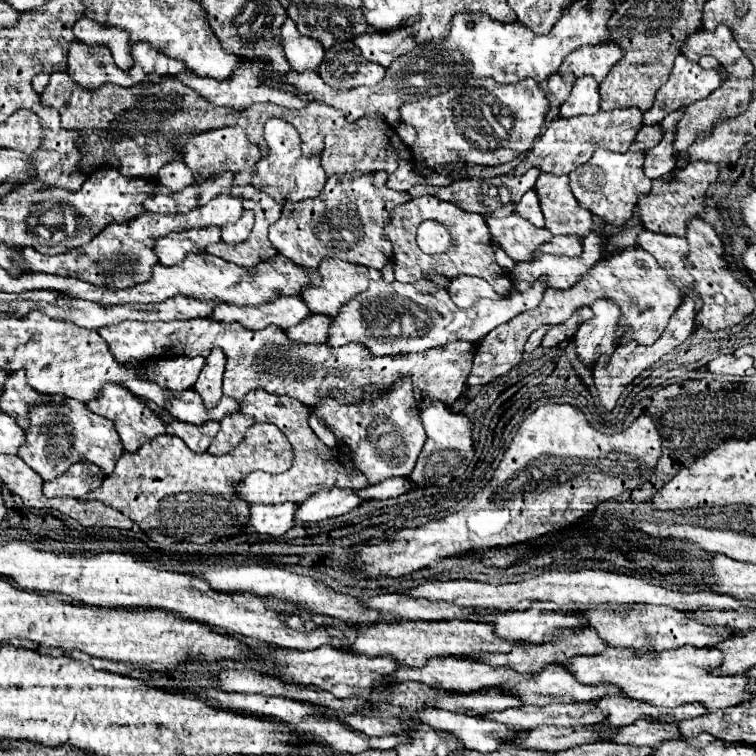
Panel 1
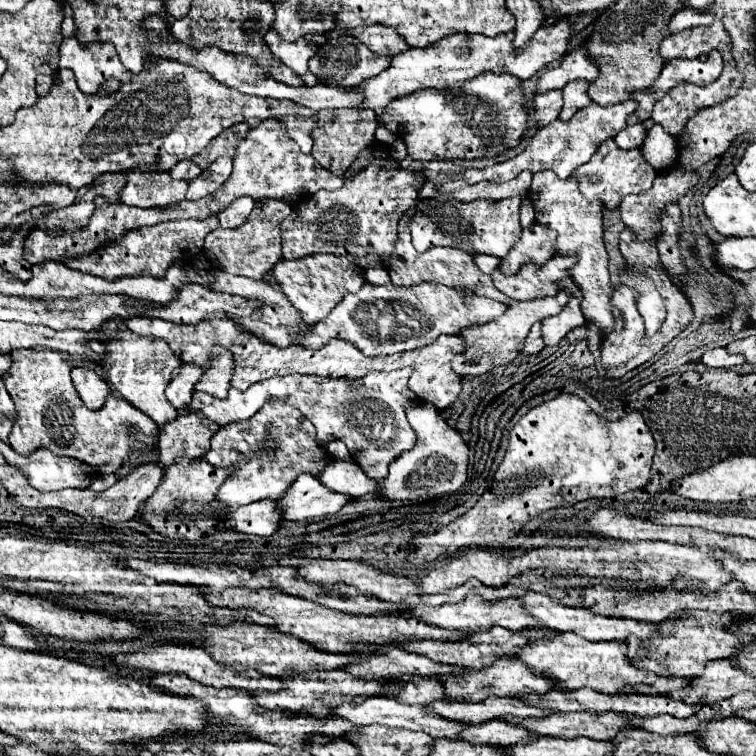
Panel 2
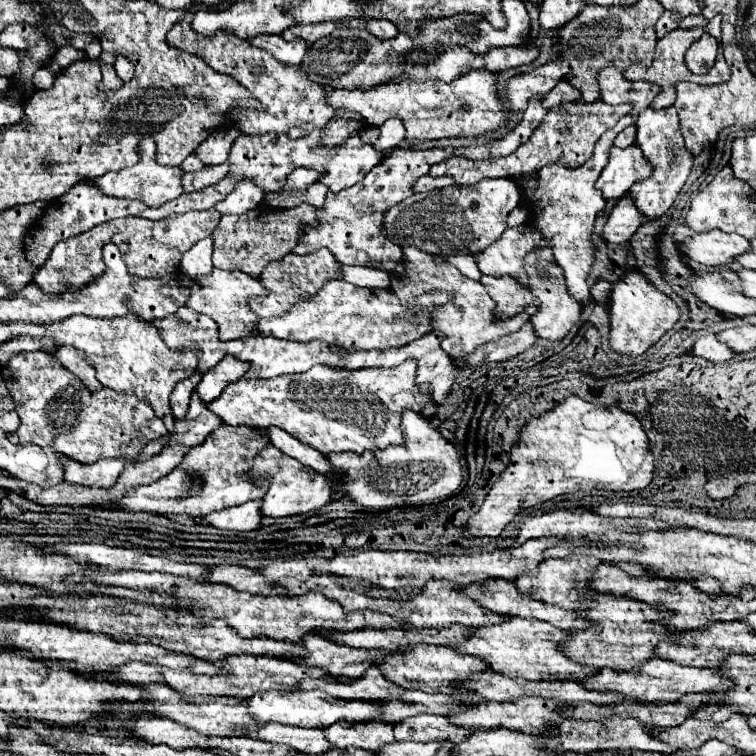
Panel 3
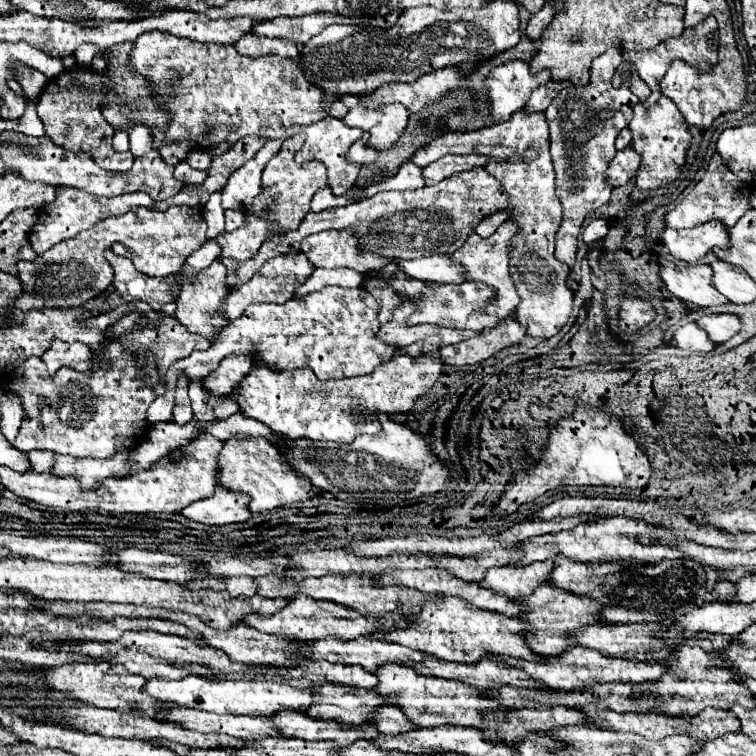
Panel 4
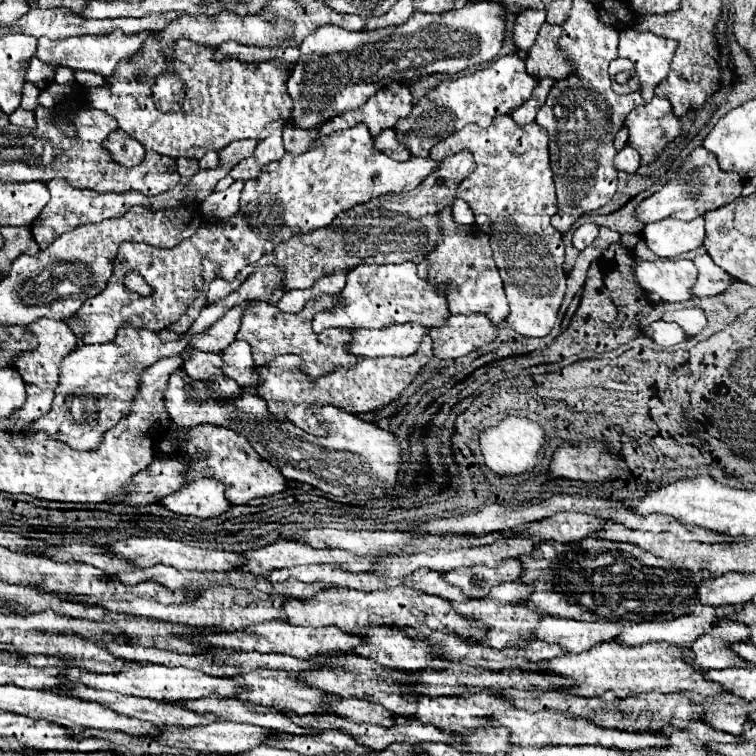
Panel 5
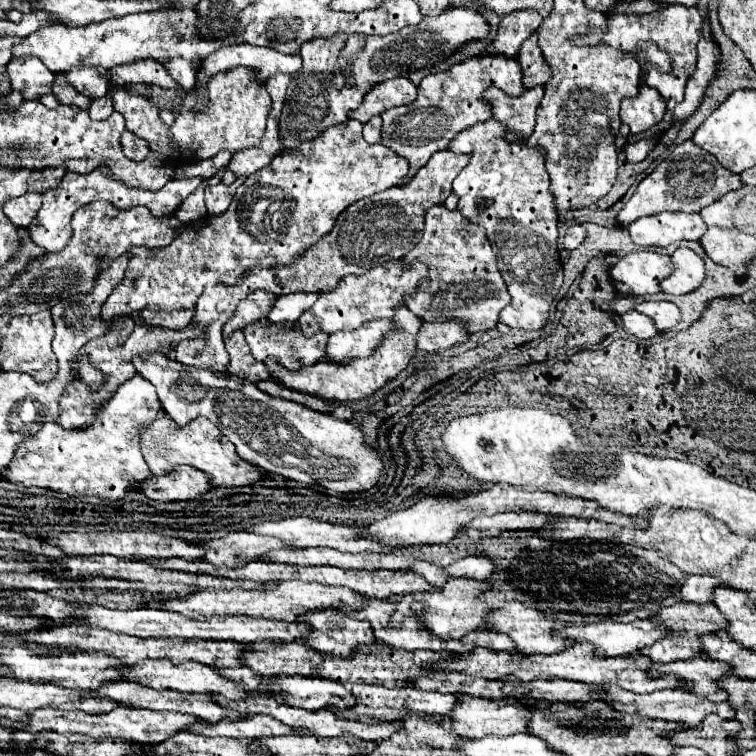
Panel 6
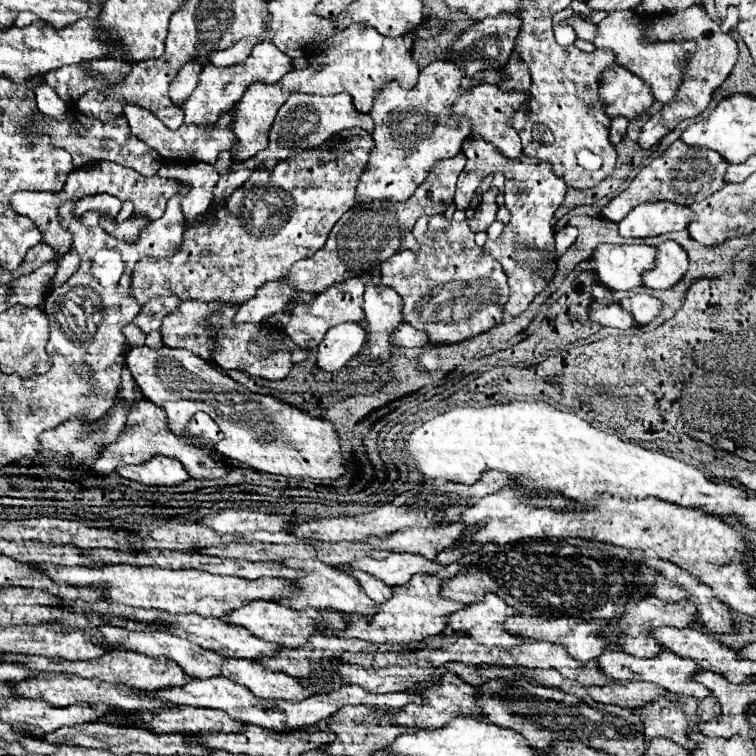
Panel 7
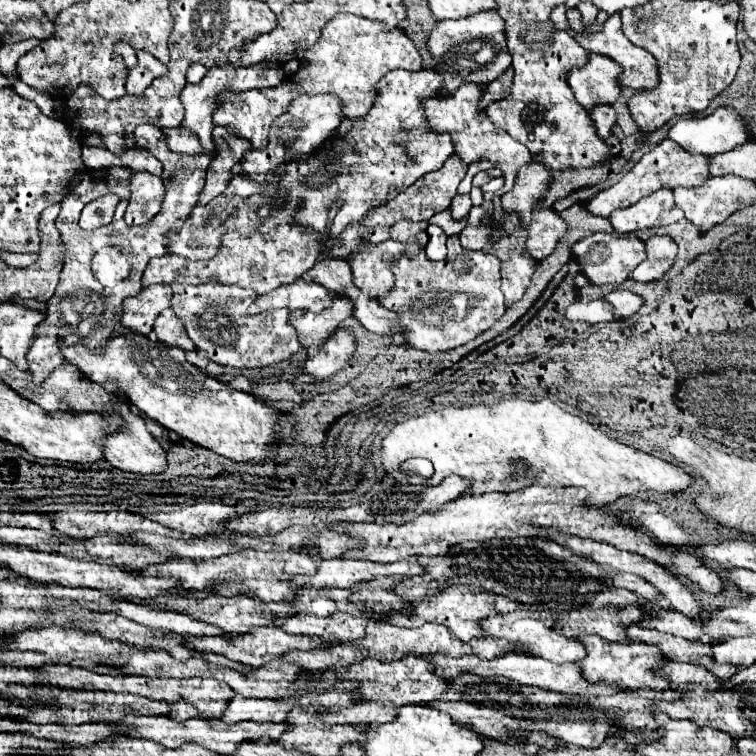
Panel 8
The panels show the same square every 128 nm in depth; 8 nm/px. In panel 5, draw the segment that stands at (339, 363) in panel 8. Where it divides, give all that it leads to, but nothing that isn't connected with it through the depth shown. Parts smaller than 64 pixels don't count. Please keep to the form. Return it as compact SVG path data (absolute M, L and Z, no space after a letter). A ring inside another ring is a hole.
M392 324L380 330L354 330L352 340L344 348L362 358L410 356L418 350L426 332L428 328L422 324Z

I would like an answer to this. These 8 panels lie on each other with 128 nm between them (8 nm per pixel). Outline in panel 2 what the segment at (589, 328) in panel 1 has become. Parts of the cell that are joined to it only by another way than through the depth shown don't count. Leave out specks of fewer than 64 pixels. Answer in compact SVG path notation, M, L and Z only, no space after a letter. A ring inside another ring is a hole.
M538 172L532 178L530 186L530 200L536 210L536 222L544 228L556 230L558 238L554 242L552 256L574 256L576 264L568 270L570 278L578 284L582 292L580 308L588 322L600 326L602 334L612 332L614 318L618 316L616 308L612 308L608 296L612 294L612 284L608 276L608 256L602 242L602 208L600 200L586 200L578 190L576 176L560 180L554 172Z

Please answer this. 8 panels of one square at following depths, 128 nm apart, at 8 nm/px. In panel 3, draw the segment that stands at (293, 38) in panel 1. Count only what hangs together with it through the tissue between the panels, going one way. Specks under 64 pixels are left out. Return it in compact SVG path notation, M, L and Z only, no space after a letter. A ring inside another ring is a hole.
M258 34L258 36L250 38L250 44L256 46L256 48L262 48L262 50L268 50L280 62L294 64L294 66L300 66L304 52L306 52L304 40L296 38L292 42L286 42L280 36L274 36L274 34Z

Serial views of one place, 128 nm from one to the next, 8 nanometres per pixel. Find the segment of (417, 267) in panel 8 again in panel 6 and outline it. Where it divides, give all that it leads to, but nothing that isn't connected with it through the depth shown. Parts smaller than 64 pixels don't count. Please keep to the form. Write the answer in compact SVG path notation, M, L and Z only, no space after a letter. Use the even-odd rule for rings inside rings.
M442 204L426 212L422 240L402 258L404 266L424 262L428 276L420 280L416 292L404 298L406 306L422 322L462 320L466 332L492 330L498 324L500 310L508 306L510 294L496 266L496 254L490 248L486 232L480 224L472 224L458 210L446 210Z

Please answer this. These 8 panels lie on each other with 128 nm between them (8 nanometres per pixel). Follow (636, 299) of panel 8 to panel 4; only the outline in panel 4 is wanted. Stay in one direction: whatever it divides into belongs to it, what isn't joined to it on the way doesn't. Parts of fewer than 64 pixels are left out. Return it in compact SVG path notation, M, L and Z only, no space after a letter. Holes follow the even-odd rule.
M702 314L694 320L694 324L702 328L712 342L726 342L740 328L738 318L728 314Z

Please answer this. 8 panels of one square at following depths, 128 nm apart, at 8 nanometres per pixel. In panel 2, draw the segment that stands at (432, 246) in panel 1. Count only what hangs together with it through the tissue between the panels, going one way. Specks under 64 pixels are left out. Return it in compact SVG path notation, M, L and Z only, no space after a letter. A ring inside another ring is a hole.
M520 196L502 200L472 200L462 202L456 198L422 198L416 202L416 214L410 220L412 244L416 250L424 252L430 246L458 248L470 254L506 256L508 248L520 236Z

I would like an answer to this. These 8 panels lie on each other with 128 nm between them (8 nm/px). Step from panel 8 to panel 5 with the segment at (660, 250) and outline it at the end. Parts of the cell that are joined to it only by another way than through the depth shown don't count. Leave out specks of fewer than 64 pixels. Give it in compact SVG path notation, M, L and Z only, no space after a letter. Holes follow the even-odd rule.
M708 254L696 256L694 264L696 264L696 270L698 270L696 284L692 284L692 288L690 288L694 296L720 294L732 282L732 276L728 276L728 272L724 272L720 266L712 264L712 258Z

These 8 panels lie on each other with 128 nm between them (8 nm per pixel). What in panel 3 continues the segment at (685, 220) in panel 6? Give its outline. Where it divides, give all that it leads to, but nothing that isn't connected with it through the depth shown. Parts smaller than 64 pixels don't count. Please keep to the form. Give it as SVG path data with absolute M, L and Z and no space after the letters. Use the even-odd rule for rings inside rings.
M708 230L688 236L680 242L680 252L700 264L720 266L732 262L736 256L748 250L748 240L740 234L724 234L720 230Z

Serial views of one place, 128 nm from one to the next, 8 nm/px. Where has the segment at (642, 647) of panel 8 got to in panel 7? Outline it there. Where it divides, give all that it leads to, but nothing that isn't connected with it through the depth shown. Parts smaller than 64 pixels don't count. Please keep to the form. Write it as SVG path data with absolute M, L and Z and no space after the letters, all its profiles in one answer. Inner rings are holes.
M604 648L602 654L596 658L596 662L598 662L598 668L606 676L610 676L614 680L646 680L646 682L654 682L654 684L666 688L668 692L672 692L676 696L704 698L704 696L710 694L702 684L692 680L692 676L700 670L700 666L692 664L692 660L684 660L684 658L680 658L680 656L676 656L676 654L668 652L668 650L660 652L654 658L636 658L632 654L622 652L620 648Z

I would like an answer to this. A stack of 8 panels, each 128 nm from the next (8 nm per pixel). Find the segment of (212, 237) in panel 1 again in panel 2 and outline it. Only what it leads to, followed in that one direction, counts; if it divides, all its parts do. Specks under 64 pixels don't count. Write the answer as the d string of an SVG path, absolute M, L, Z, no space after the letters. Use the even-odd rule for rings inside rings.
M208 216L204 220L200 220L200 218L168 220L168 222L162 222L162 224L156 224L156 226L144 226L144 228L128 230L122 238L106 242L90 254L64 258L62 262L72 270L102 276L106 280L120 280L120 278L126 278L126 276L140 276L140 274L150 274L154 278L164 278L168 266L172 266L176 260L192 258L192 256L202 252L204 238L206 238L208 232L212 232L212 228L218 228L218 218L216 216Z

